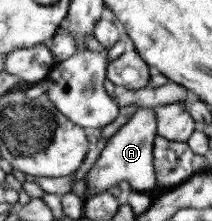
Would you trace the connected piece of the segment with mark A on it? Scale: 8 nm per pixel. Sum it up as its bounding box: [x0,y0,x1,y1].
[84,107,156,194]

